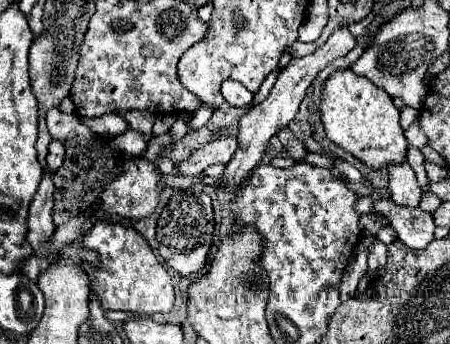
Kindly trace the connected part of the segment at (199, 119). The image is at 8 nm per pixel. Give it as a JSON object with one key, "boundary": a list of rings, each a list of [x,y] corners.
{"boundary":[[[201,105],[201,107],[193,113],[193,119],[189,121],[189,133],[195,131],[195,129],[199,129],[199,127],[203,127],[203,125],[209,121],[211,113],[213,113],[213,111],[211,111],[207,105]]]}

